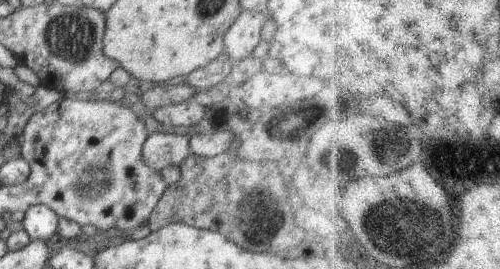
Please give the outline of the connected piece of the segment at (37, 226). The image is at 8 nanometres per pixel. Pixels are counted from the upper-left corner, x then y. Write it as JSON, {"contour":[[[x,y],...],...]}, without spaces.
{"contour":[[[36,205],[25,212],[22,223],[30,241],[49,241],[57,233],[59,218],[46,205]]]}

